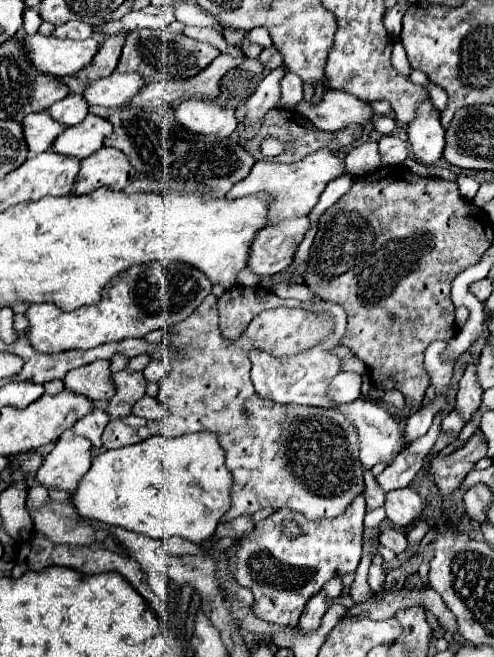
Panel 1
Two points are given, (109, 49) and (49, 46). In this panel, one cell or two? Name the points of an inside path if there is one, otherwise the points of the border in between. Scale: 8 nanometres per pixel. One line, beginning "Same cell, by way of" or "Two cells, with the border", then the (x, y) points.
Two cells, with the border (60, 78), (77, 74), (84, 66), (89, 65), (100, 47), (98, 37)

